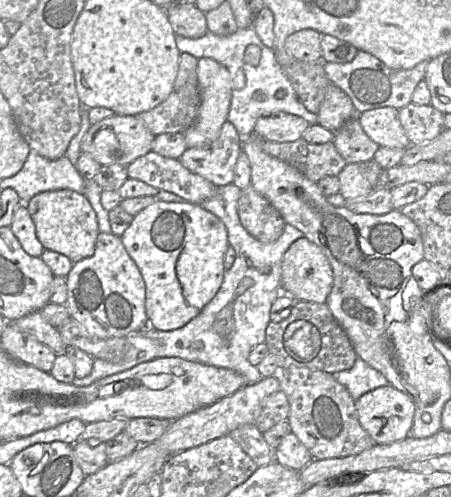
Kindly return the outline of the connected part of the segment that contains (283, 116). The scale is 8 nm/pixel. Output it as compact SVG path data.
M275 112L257 120L254 133L274 143L295 142L302 138L311 125L303 118L284 112Z

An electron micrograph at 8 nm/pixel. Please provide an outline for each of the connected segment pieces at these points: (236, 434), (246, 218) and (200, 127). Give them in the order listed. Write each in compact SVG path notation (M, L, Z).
M256 424L240 426L228 435L240 445L258 467L266 466L275 461L275 450L269 447Z
M252 186L241 193L238 215L247 232L262 243L275 242L286 225L277 209Z
M199 58L198 82L201 104L196 122L184 133L187 149L207 147L219 137L223 124L228 121L231 104L233 80L229 70L224 65L213 58Z

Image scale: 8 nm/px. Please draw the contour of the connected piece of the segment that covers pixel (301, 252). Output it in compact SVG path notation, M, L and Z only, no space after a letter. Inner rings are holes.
M302 237L296 240L282 258L282 293L296 301L326 303L333 287L333 271L325 253L317 245Z

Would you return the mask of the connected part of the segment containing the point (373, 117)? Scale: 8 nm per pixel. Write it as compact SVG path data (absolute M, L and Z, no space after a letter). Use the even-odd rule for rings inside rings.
M383 107L358 114L364 132L380 147L406 149L411 144L401 125L399 110Z

